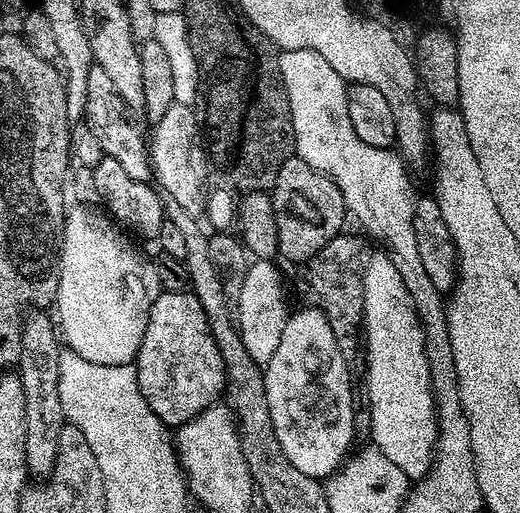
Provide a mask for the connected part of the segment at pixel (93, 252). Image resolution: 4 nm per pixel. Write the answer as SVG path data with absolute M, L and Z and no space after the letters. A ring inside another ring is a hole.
M70 206L65 212L65 233L61 236L61 276L57 282L57 298L55 300L57 315L55 314L55 319L59 324L59 331L63 336L64 346L68 350L79 353L79 357L83 357L83 361L91 361L95 365L123 365L124 363L133 363L136 360L139 345L143 341L143 333L147 329L147 317L151 313L151 305L155 305L155 301L162 293L159 273L156 266L150 260L148 263L129 244L130 236L118 224L114 223L108 214L102 213L100 210L97 211L92 211L89 207Z

